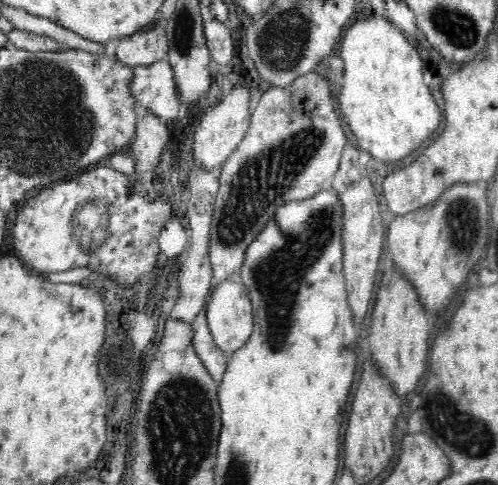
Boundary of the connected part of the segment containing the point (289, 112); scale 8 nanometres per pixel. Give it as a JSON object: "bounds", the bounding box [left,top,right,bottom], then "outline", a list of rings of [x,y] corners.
{"bounds":[192,72,348,382],"outline":[[[312,72],[297,77],[285,88],[270,87],[260,97],[244,139],[227,157],[221,169],[210,227],[210,289],[192,322],[193,347],[216,382],[221,381],[229,358],[215,344],[205,317],[212,289],[224,280],[238,277],[249,243],[272,221],[281,205],[308,200],[331,186],[348,139],[332,99],[329,79]]]}

